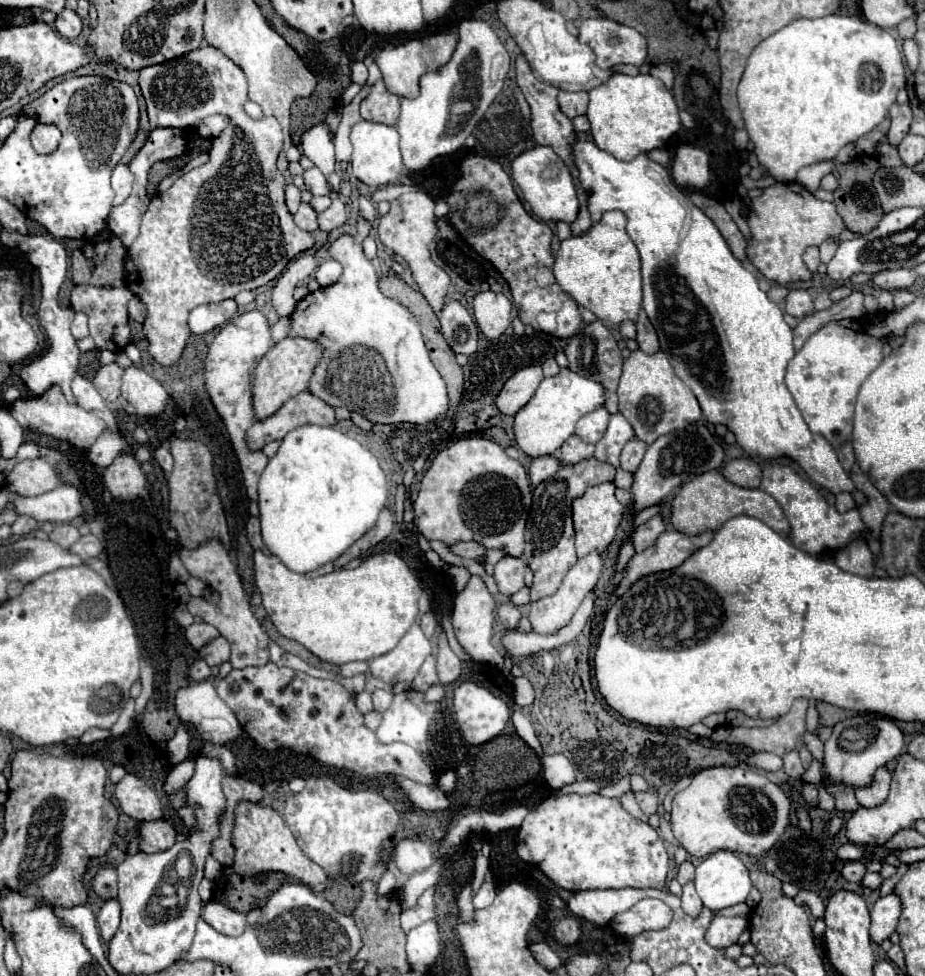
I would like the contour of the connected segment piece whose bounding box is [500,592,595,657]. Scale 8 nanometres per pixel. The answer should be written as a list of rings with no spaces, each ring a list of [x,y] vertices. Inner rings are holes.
[[[590,592],[580,605],[580,609],[576,611],[576,615],[572,617],[572,621],[566,627],[562,627],[560,631],[550,633],[550,635],[538,635],[538,633],[522,633],[518,629],[506,629],[500,643],[502,643],[504,651],[512,657],[562,647],[562,645],[570,643],[584,629],[586,621],[589,621],[594,613],[594,604],[595,594]]]

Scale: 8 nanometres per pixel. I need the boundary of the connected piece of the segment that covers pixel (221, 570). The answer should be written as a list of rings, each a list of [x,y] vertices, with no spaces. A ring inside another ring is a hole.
[[[208,541],[200,545],[194,551],[182,551],[180,555],[184,567],[190,571],[192,577],[200,577],[206,585],[210,585],[214,591],[220,593],[218,603],[206,603],[204,599],[190,599],[188,609],[192,615],[200,615],[206,623],[212,623],[224,639],[228,639],[232,647],[232,657],[230,663],[234,669],[242,669],[248,665],[266,665],[268,663],[268,635],[262,629],[260,621],[254,617],[248,605],[248,597],[242,589],[242,581],[236,573],[236,565],[228,551],[218,543],[218,541]]]

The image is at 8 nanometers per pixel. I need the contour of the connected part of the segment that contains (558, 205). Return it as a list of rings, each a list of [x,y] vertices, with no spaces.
[[[534,147],[518,155],[512,161],[512,179],[522,189],[522,195],[528,201],[534,215],[538,215],[542,221],[564,221],[564,223],[576,221],[580,203],[578,203],[574,179],[566,163],[550,147]]]

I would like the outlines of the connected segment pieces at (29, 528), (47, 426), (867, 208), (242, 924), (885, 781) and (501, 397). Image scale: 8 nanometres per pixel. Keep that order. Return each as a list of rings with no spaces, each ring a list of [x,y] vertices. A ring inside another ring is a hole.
[[[18,517],[12,525],[12,533],[14,537],[24,537],[24,535],[30,535],[38,529],[38,521],[32,519],[32,517]]]
[[[52,385],[40,397],[16,399],[12,405],[8,405],[8,411],[22,425],[22,429],[36,429],[36,431],[50,435],[54,439],[68,441],[70,445],[74,445],[78,449],[88,449],[106,431],[106,423],[100,417],[82,409],[80,405],[70,405],[58,385]]]
[[[858,155],[854,159],[860,159],[860,161],[848,161],[848,163],[834,167],[834,175],[838,177],[838,183],[840,183],[838,189],[834,191],[834,203],[836,203],[838,213],[844,219],[846,227],[858,235],[864,235],[864,233],[870,233],[880,223],[880,219],[884,217],[878,195],[872,187],[872,175],[880,167],[880,163],[876,157],[870,157],[870,155]]]
[[[208,901],[202,909],[202,919],[206,919],[208,925],[212,925],[218,933],[236,937],[242,935],[246,929],[246,915],[228,909],[226,905],[218,901]]]
[[[886,767],[878,769],[874,775],[874,783],[870,787],[856,789],[856,799],[862,807],[878,807],[886,801],[890,791],[890,773]]]
[[[530,365],[524,369],[518,369],[502,387],[498,393],[496,405],[504,415],[516,415],[534,395],[538,383],[544,379],[542,367]]]

